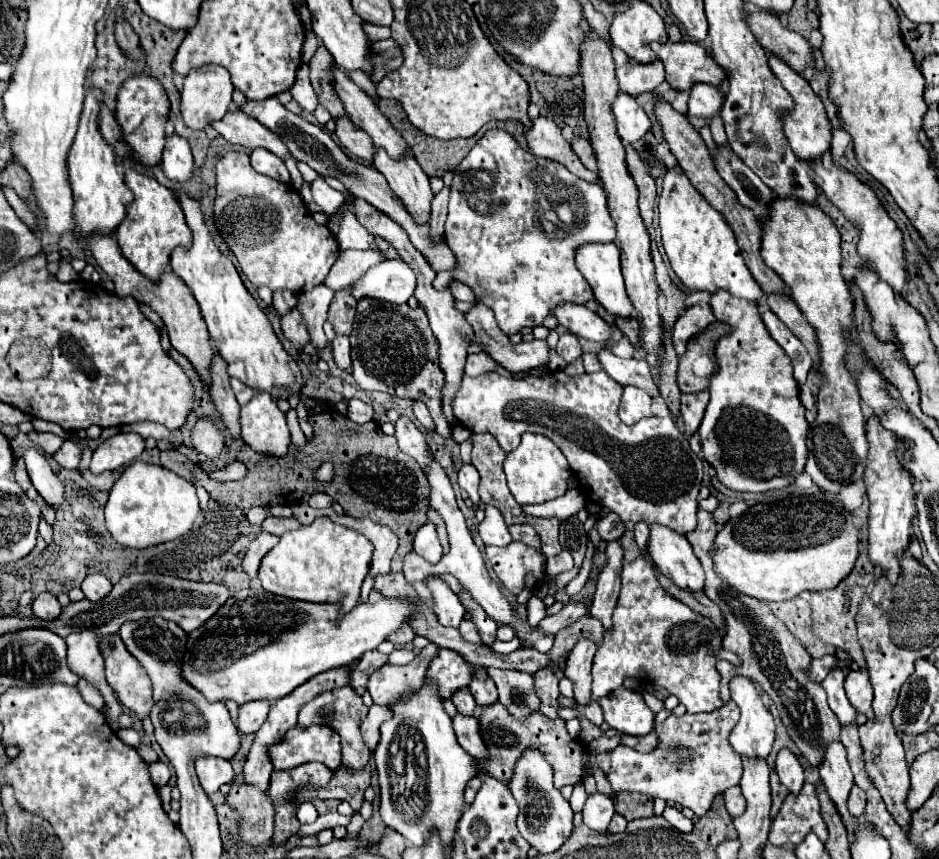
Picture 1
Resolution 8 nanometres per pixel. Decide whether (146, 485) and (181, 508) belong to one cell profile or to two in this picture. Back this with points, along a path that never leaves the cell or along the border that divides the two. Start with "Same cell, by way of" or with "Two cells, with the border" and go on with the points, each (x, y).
Same cell, by way of (160, 499)

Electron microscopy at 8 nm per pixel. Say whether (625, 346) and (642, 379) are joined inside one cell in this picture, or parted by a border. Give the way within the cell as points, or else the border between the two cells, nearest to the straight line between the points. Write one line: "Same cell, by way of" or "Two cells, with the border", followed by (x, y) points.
Two cells, with the border (606, 348), (607, 351), (610, 351), (613, 355), (616, 355), (617, 357), (623, 359), (630, 359), (636, 356)

